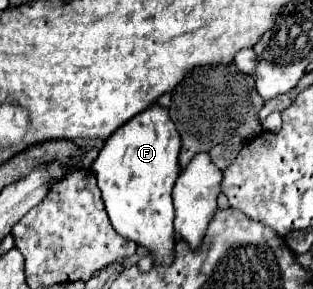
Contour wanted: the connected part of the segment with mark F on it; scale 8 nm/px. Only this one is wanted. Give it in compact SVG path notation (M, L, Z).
M155 104L145 112L137 114L127 124L123 124L117 132L113 132L113 136L109 136L109 140L101 148L97 160L91 164L91 174L97 178L97 186L103 192L103 202L113 228L121 236L133 240L135 244L145 246L153 254L153 262L163 264L169 264L169 260L173 260L175 232L173 232L171 190L179 176L179 162L177 162L179 150L181 150L181 138L177 136L173 120L169 120L169 112Z

